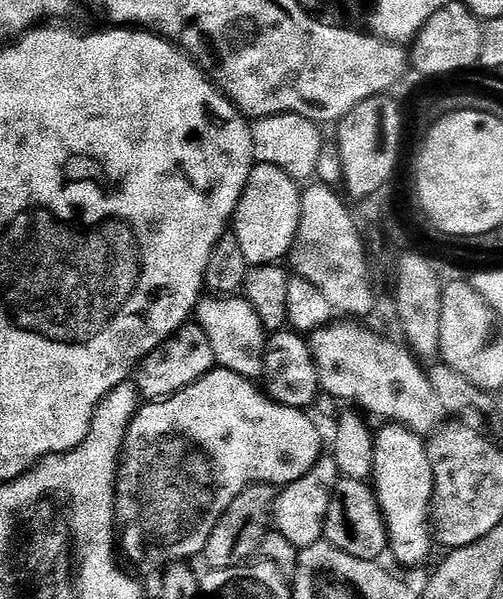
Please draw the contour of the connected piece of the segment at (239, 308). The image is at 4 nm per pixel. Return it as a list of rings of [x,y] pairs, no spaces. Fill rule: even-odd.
[[[243,295],[201,299],[196,306],[194,320],[202,326],[202,330],[206,330],[206,338],[210,338],[210,346],[214,349],[214,358],[219,367],[253,382],[263,377],[264,351],[269,333],[254,306],[250,306]]]

